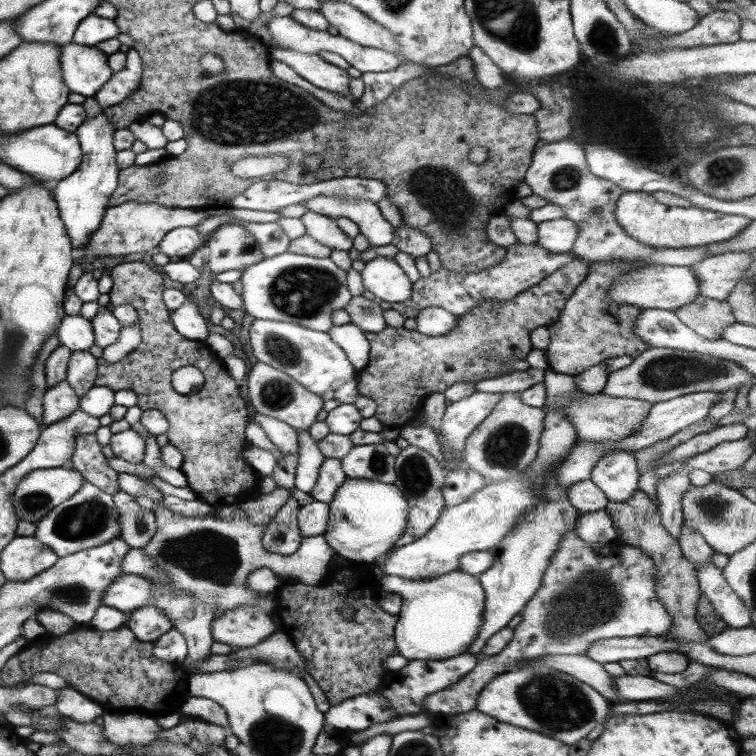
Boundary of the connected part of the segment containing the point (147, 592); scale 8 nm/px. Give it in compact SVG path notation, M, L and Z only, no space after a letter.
M122 573L105 589L101 602L129 614L151 602L153 591L148 579Z

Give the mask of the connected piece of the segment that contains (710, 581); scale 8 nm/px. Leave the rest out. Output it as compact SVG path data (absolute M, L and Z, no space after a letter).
M714 564L696 566L699 588L708 599L716 615L728 628L742 629L752 627L751 613L742 600L733 592L725 580L722 569Z

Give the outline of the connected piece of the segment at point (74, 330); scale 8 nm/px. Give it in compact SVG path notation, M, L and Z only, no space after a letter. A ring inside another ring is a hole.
M64 315L57 335L61 344L72 352L89 351L95 344L92 321L80 315Z

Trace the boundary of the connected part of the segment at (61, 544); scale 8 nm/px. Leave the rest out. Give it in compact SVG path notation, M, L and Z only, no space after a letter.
M85 480L74 496L52 508L40 522L37 522L33 536L48 548L52 548L59 557L108 543L120 537L120 520L112 495Z

